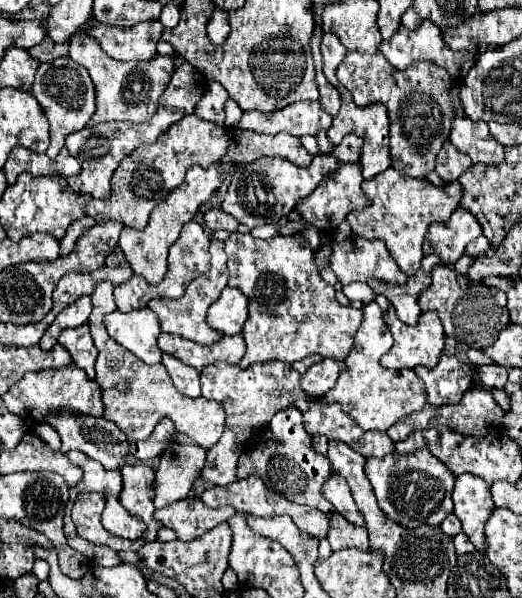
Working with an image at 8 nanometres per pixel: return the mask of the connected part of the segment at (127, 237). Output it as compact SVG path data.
M220 162L212 164L208 170L202 166L192 166L186 172L186 180L176 190L172 190L172 194L168 194L168 198L164 202L160 202L160 206L156 206L156 210L152 210L150 222L142 232L124 226L124 230L120 232L118 246L122 248L134 274L144 276L150 284L164 280L164 274L168 272L168 250L170 250L172 242L176 242L176 238L180 236L182 226L192 220L198 206L210 200L212 192L222 184L224 176L226 176L226 168L222 168Z

